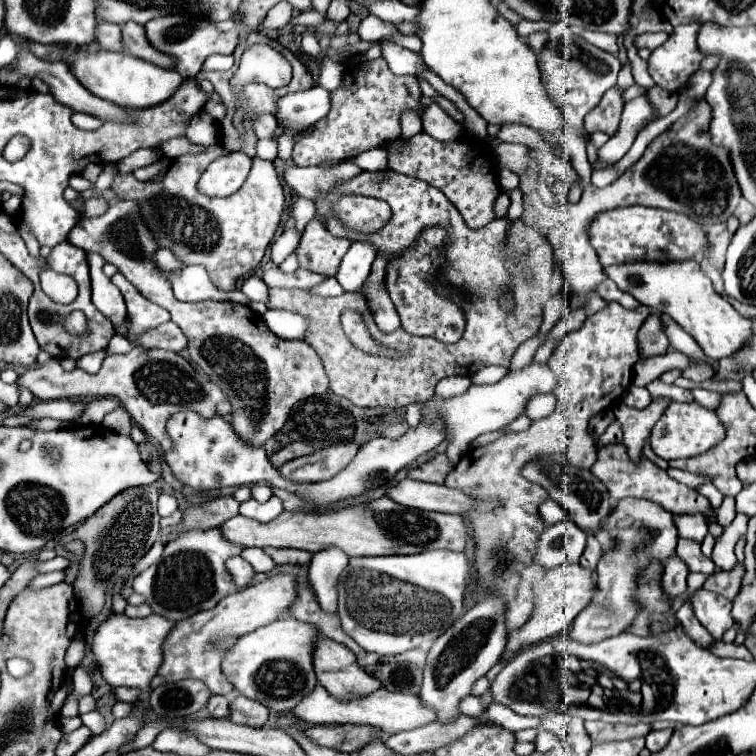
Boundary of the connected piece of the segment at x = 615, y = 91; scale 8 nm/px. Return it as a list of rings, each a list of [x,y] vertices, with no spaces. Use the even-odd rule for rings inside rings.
[[[615,86],[603,94],[601,102],[591,110],[591,114],[585,116],[585,130],[589,134],[593,132],[605,132],[605,134],[615,134],[619,126],[619,114],[623,108],[623,98],[621,90]]]

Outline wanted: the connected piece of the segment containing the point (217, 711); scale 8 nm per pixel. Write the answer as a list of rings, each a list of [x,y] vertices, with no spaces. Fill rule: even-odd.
[[[211,696],[207,710],[213,718],[225,718],[229,714],[229,700],[225,696]]]

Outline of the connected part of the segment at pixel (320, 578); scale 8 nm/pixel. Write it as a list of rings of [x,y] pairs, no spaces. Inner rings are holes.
[[[329,546],[313,554],[313,560],[309,564],[309,582],[315,588],[315,594],[319,598],[319,604],[323,612],[335,614],[337,612],[337,578],[347,566],[349,556],[337,548]]]

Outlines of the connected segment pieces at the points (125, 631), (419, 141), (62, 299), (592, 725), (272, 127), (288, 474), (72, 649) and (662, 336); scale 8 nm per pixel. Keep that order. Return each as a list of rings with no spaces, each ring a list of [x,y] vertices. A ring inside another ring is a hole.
[[[109,614],[93,634],[91,652],[95,656],[97,670],[101,678],[111,686],[135,686],[141,688],[141,702],[149,702],[149,682],[157,674],[161,664],[161,644],[173,622],[159,614],[151,614],[147,618],[129,618],[125,614]]]
[[[419,132],[407,142],[405,150],[399,154],[389,154],[389,168],[401,174],[411,174],[439,188],[461,212],[469,228],[481,228],[493,220],[493,202],[501,190],[497,186],[495,156],[485,140],[459,138],[455,142],[437,142],[429,134]]]
[[[41,268],[41,288],[43,292],[53,298],[55,302],[59,304],[69,304],[75,300],[77,296],[77,284],[73,278],[69,276],[63,276],[63,274],[57,274],[53,270],[47,270],[47,268]]]
[[[585,722],[587,732],[593,740],[627,740],[627,738],[637,738],[637,736],[645,736],[651,726],[649,724],[635,724],[635,726],[627,726],[627,724],[605,724],[605,722]]]
[[[271,114],[257,116],[257,118],[253,120],[253,130],[255,130],[257,138],[273,138],[273,136],[275,136],[275,130],[277,130],[275,116],[271,116]]]
[[[345,442],[345,444],[335,444],[329,448],[323,448],[321,452],[315,452],[311,456],[295,458],[285,462],[279,468],[279,474],[287,480],[293,482],[321,482],[329,480],[335,474],[339,474],[357,454],[361,444],[355,442]]]
[[[71,642],[71,646],[67,648],[67,654],[65,654],[67,672],[71,672],[75,666],[79,666],[81,658],[83,658],[83,642]]]
[[[649,314],[643,326],[637,332],[639,344],[639,360],[647,360],[653,356],[663,356],[671,348],[667,334],[663,332],[663,320],[657,314]]]

